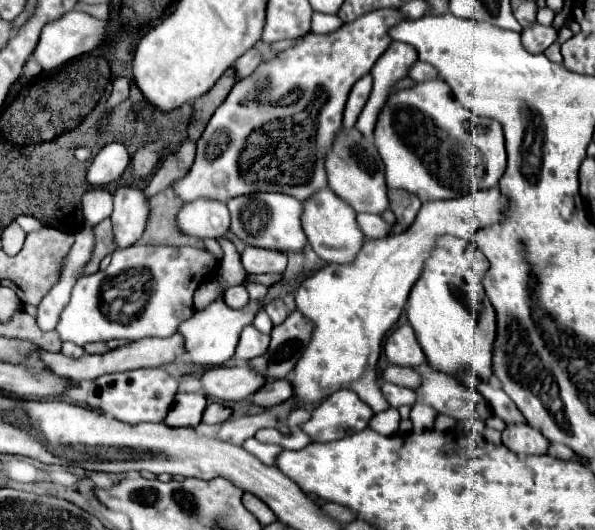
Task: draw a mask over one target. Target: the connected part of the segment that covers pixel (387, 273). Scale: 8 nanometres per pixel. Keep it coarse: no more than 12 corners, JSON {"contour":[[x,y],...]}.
{"contour":[[497,186],[427,202],[294,294],[315,338],[297,402],[351,388],[373,412],[381,342],[437,238],[503,222]]}

